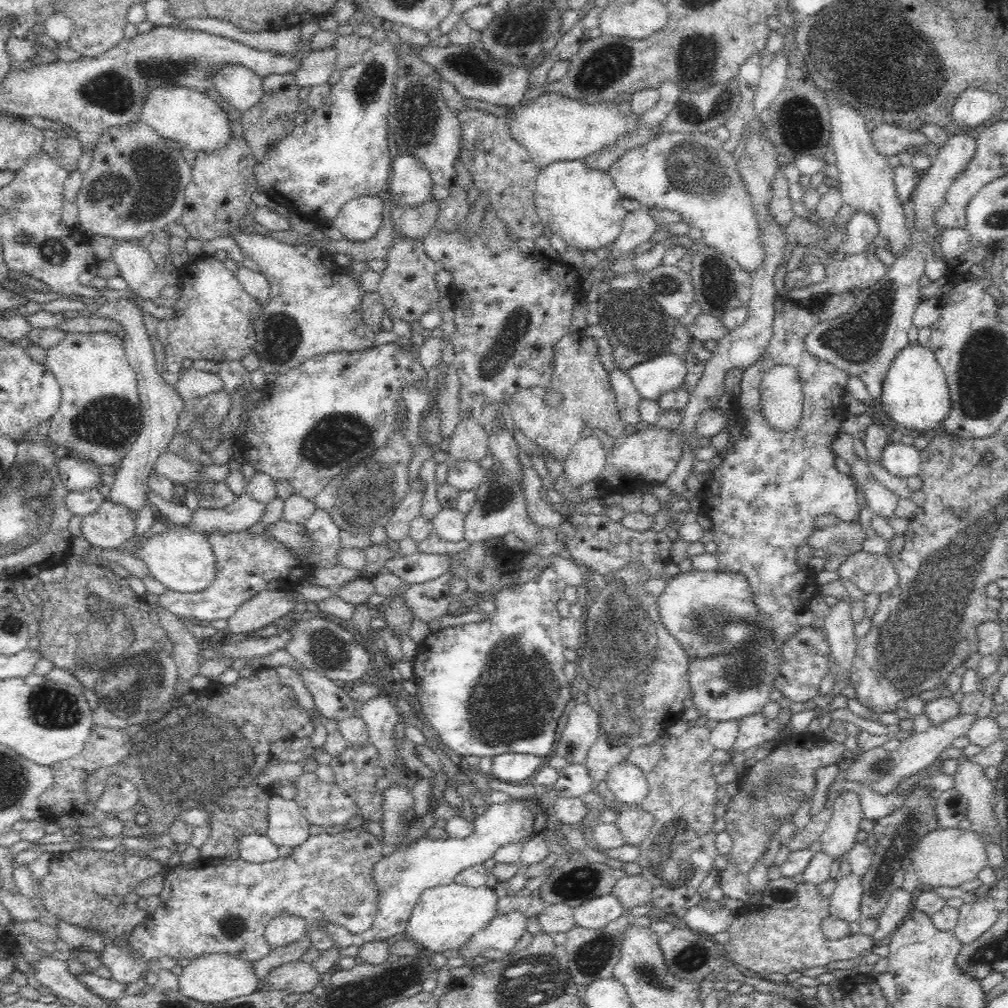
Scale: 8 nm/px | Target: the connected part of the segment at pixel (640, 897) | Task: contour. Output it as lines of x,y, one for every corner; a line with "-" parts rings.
642,873
626,875
616,883
612,894
618,898
624,910
648,904
654,887

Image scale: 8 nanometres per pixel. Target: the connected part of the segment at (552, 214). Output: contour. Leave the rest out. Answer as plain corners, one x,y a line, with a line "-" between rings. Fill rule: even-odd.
584,159
554,162
539,171
535,186
535,206
541,222
552,229
554,235
562,237
568,247
592,251
614,244
622,232
627,211
621,206
622,196
614,179
607,171
593,169

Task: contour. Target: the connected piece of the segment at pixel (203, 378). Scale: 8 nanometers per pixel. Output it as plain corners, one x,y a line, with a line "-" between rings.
191,368
182,370
174,378
176,378
174,388
186,407
191,407
194,399
220,392
224,388
224,381
216,372
208,373

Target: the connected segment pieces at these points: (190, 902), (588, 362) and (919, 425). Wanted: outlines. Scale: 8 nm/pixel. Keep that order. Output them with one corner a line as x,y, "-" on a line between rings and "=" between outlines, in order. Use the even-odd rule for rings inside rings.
349,826
347,831
339,834
320,834
310,836
304,845
297,847
285,858
276,858
274,862
254,864
241,860
231,860
224,864
204,862
202,866
177,865
169,869
163,878
163,889
159,894
160,906
155,914
148,915
144,923
138,924
130,936
130,948
120,948
117,942
108,940
106,934
101,937
104,950
99,955
101,966
108,968
112,979
128,985
148,976
148,962
168,956
174,960
194,957
203,954
228,953
238,955
245,961
256,962
264,958
272,947
265,937
266,925
278,915
296,915
306,921
306,934
319,951
332,948
331,936
326,933
326,924
336,924
348,931
360,934
370,928
376,916
379,890
372,878
375,864
383,857
384,845
378,837
367,830
=
582,330
570,331
556,344
550,387
562,396
559,406
546,405
546,388
534,386
518,390
508,400
508,408
515,428
561,464
568,456
570,448
582,438
584,428
602,430
612,439
620,438
630,429
620,418
609,372
599,360
598,342
595,338
586,336
=
918,342
909,344
907,348
904,348
904,350
893,359
893,362
888,369
886,380
884,380
884,384
882,384
880,405
882,405
884,413
896,422
897,428
904,432
913,434
921,433
927,436
936,432
943,432
941,425
942,422
946,420
946,416
950,414
951,406
947,383
944,371
940,365
938,365
938,361
936,361
936,357
934,357
930,348
928,348
928,346
920,345

